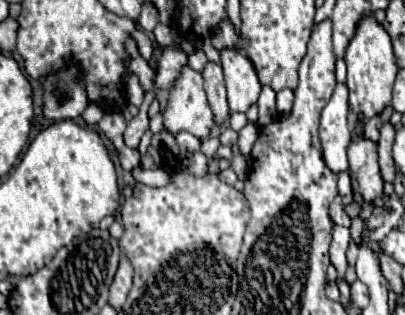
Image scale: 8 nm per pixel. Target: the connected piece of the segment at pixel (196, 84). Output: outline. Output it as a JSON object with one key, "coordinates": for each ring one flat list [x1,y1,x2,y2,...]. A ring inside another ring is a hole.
{"coordinates":[[186,66,170,90,164,116,164,130,176,134,186,130,204,140,214,126,214,114,204,92,204,80,200,72]]}

